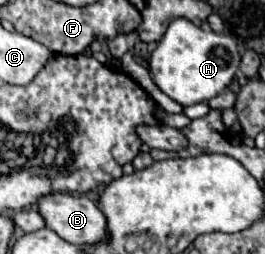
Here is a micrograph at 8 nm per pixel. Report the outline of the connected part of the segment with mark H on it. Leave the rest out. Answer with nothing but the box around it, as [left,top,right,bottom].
[150,18,240,106]

